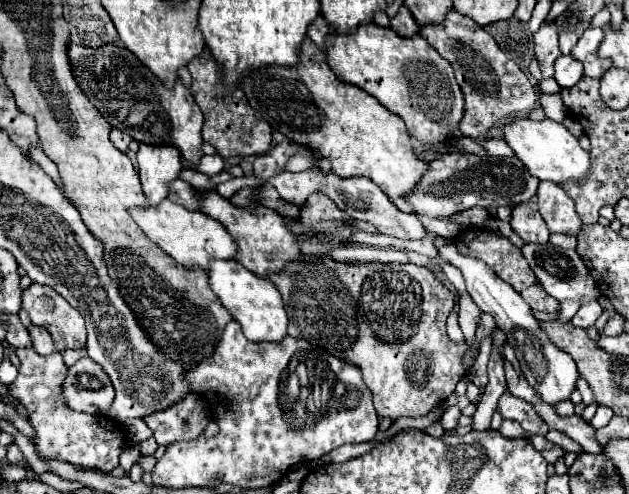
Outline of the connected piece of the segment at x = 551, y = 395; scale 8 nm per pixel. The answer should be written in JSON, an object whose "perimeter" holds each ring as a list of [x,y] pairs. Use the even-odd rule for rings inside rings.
{"perimeter":[[[436,237],[434,245],[446,263],[460,269],[464,283],[466,283],[466,291],[472,297],[472,301],[480,307],[480,311],[492,315],[496,325],[506,333],[508,343],[514,347],[516,359],[520,361],[520,369],[522,369],[524,377],[528,379],[530,387],[542,397],[542,401],[554,407],[560,401],[570,399],[570,393],[574,391],[576,379],[578,379],[576,363],[568,353],[560,351],[548,339],[548,335],[540,329],[540,323],[532,317],[532,311],[530,311],[528,303],[520,297],[520,293],[516,293],[508,283],[498,279],[498,275],[494,275],[494,271],[486,263],[482,263],[480,259],[472,259],[472,257],[462,255],[452,241]]]}

